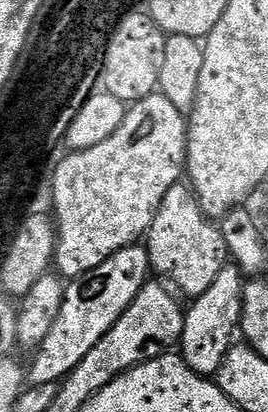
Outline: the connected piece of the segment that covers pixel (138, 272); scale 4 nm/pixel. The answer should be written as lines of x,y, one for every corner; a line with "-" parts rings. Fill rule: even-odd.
132,244
113,252
105,264
97,264
97,268
70,279
63,291
61,312
57,312
57,320
53,320
49,336
45,336
45,340
41,340
39,347
30,355
31,367
27,366
25,370
26,385
62,383
73,368
77,368
77,364
93,352
97,340
101,340
101,336
105,336
105,332
121,320
121,312
133,304
137,292
147,285
151,273
146,245

